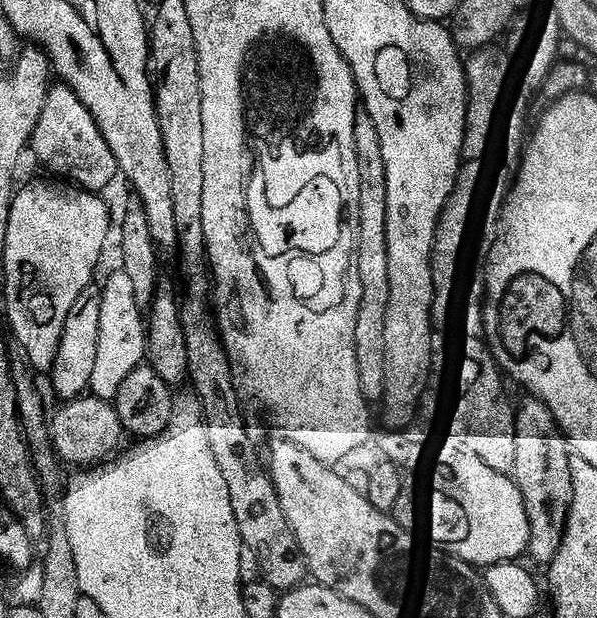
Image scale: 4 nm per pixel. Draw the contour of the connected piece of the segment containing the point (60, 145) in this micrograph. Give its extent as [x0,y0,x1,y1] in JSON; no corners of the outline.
[28,88,115,191]

